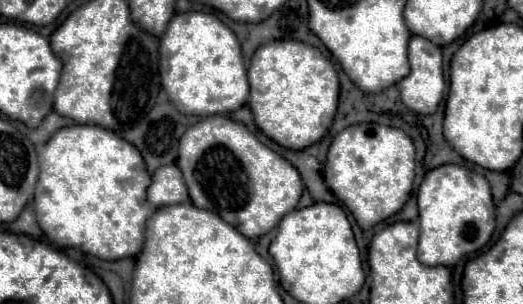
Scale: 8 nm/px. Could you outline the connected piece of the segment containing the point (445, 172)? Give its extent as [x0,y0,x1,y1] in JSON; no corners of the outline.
[417,164,495,266]

